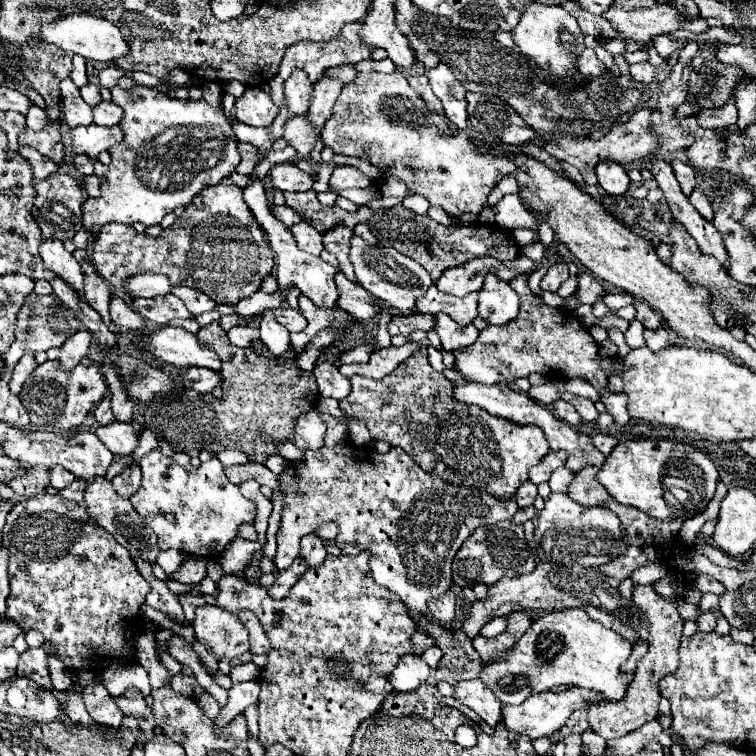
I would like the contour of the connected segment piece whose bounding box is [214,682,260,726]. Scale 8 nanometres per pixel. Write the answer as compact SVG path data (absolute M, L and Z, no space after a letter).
M258 682L234 684L228 690L228 702L222 706L222 710L220 710L220 714L216 716L214 722L218 722L220 726L228 724L236 714L244 712L248 706L258 702L258 692L260 692L260 684Z

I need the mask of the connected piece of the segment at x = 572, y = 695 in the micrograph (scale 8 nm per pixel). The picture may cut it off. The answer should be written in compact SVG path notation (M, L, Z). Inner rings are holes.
M568 688L568 690L556 692L556 694L540 692L540 694L528 696L520 706L504 706L502 720L514 732L526 734L530 738L540 738L540 736L550 736L550 734L558 732L574 710L588 708L588 706L604 702L604 700L606 700L606 696L598 696L598 692L590 692L588 688Z

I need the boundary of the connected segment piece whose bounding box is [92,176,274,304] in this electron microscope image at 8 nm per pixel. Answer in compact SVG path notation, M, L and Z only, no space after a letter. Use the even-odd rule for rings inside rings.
M228 176L214 188L204 188L192 204L184 208L184 214L158 238L148 238L146 234L138 234L132 226L126 224L104 224L100 228L100 234L94 242L92 262L98 268L100 276L116 290L124 292L128 278L136 274L154 274L154 272L166 272L170 282L174 286L190 286L196 290L202 290L218 304L236 304L238 300L252 296L266 274L274 268L274 254L270 250L270 244L266 240L266 232L262 232L262 226L256 222L254 214L246 206L242 198L242 188L238 188Z

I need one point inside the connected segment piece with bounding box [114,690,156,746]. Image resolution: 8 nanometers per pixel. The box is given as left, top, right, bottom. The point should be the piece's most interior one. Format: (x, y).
(132, 703)

